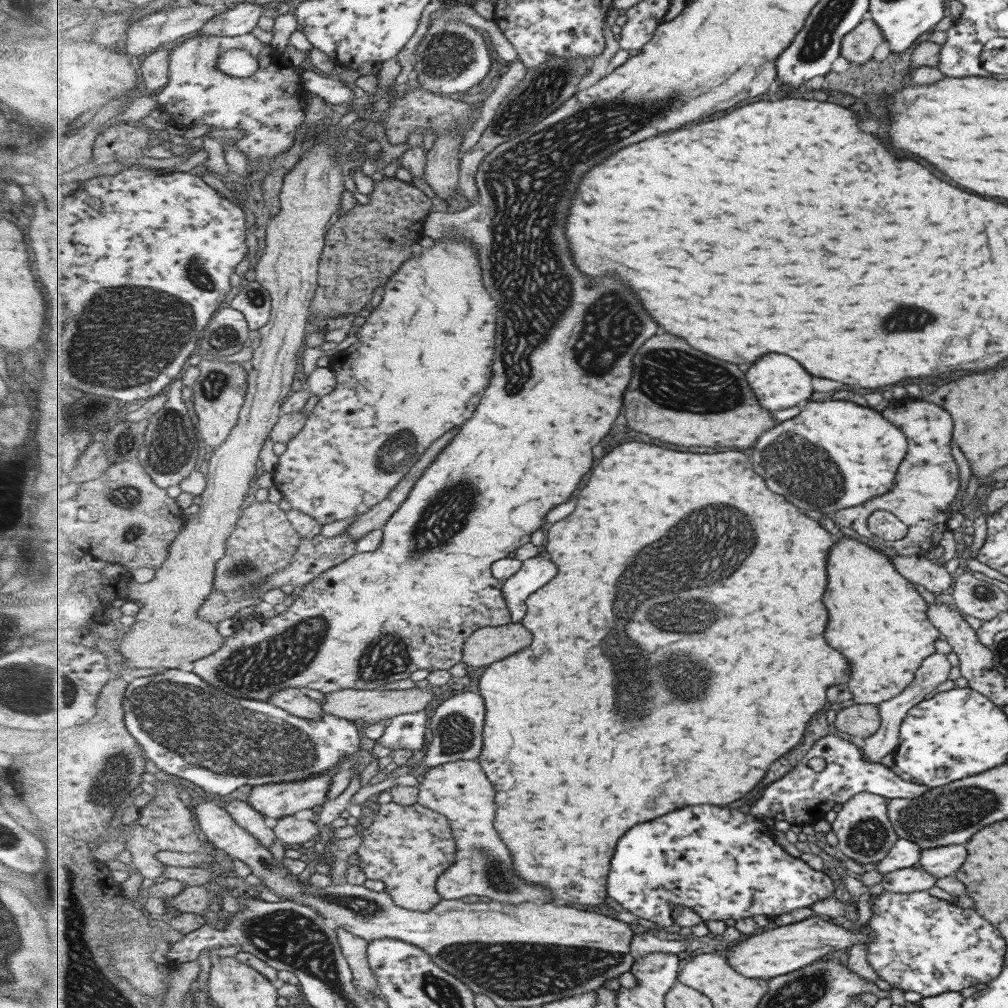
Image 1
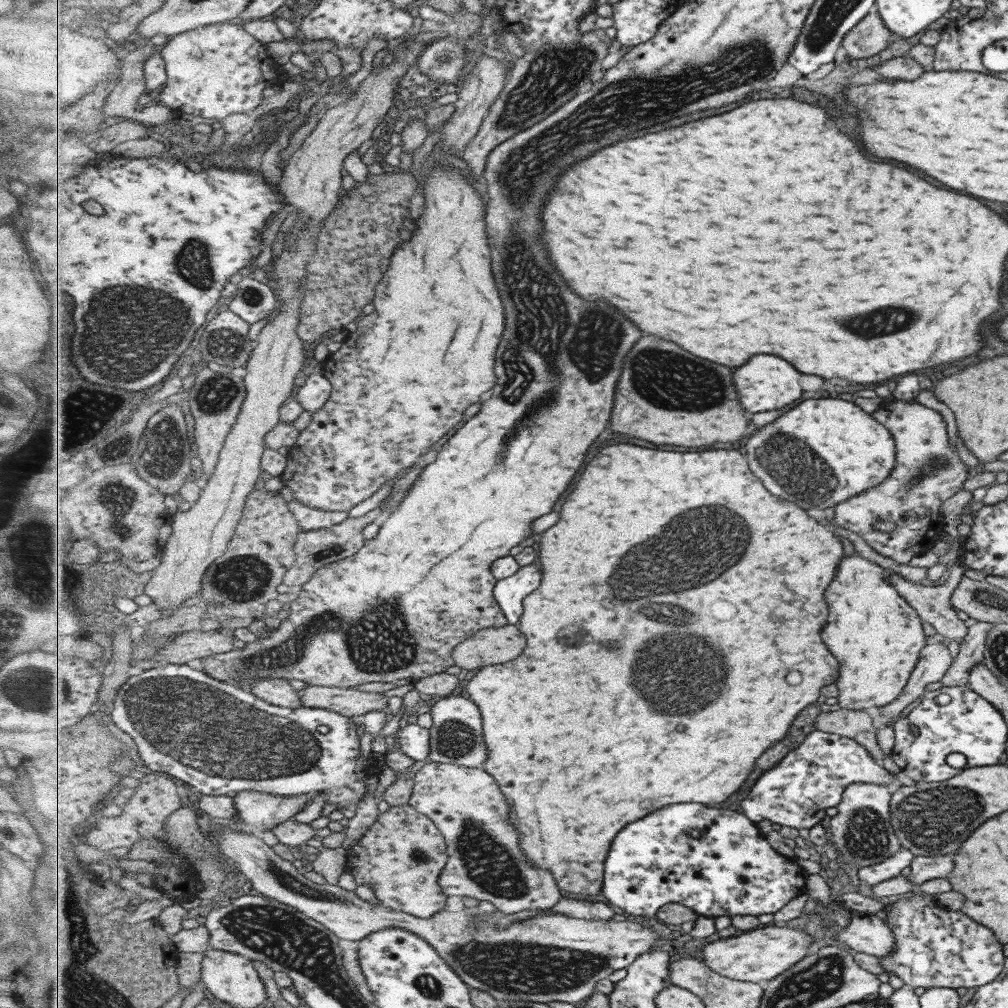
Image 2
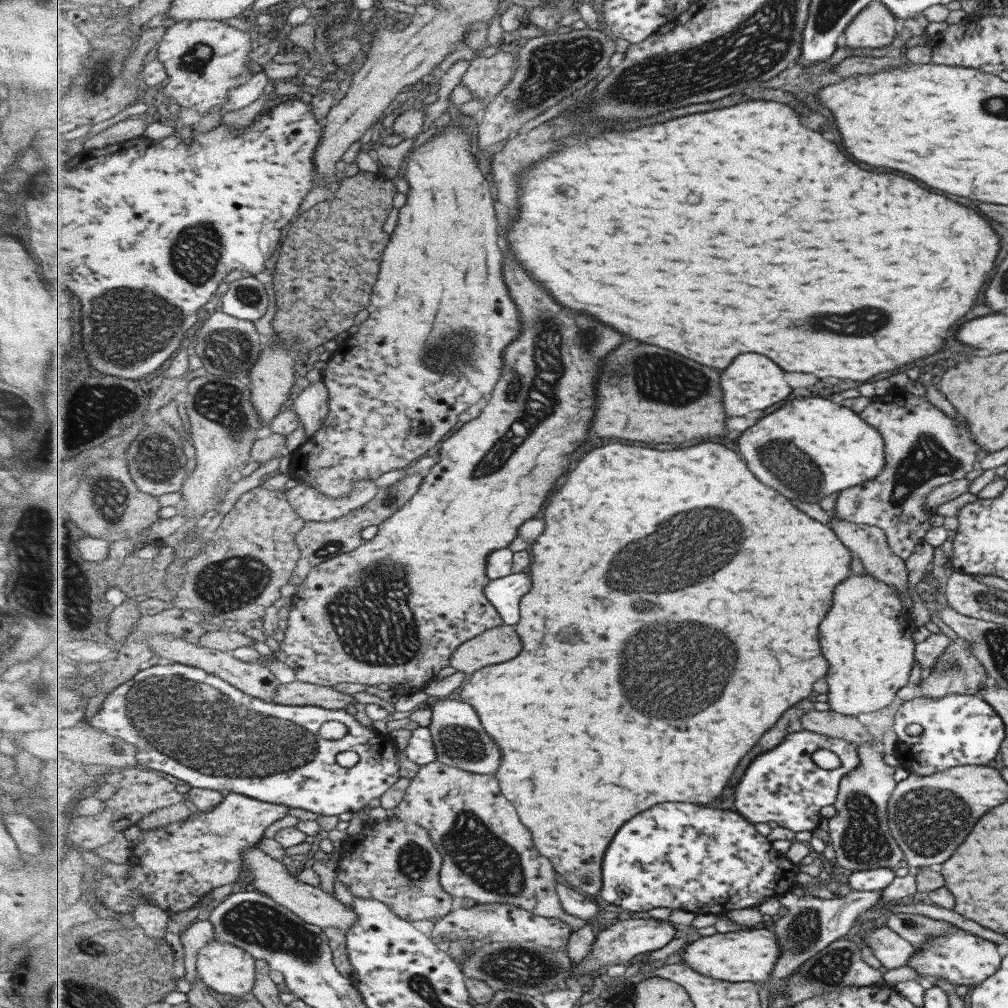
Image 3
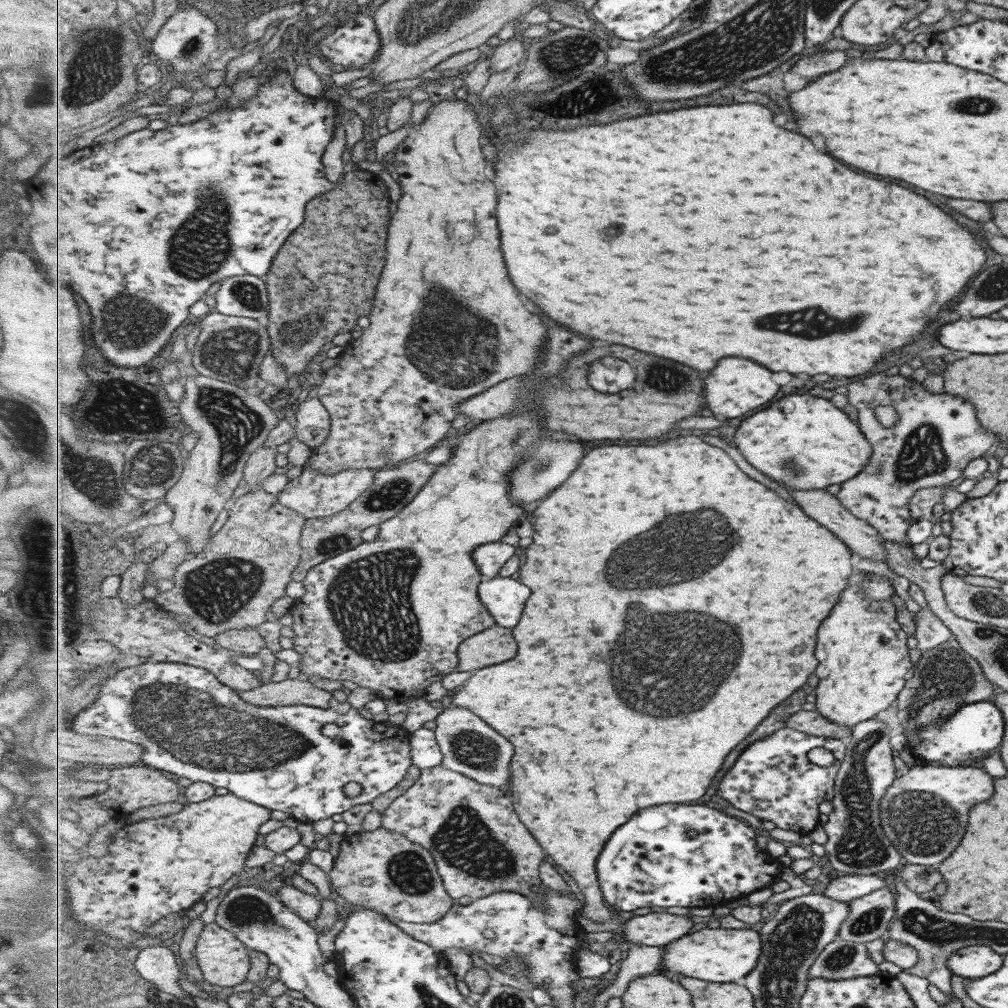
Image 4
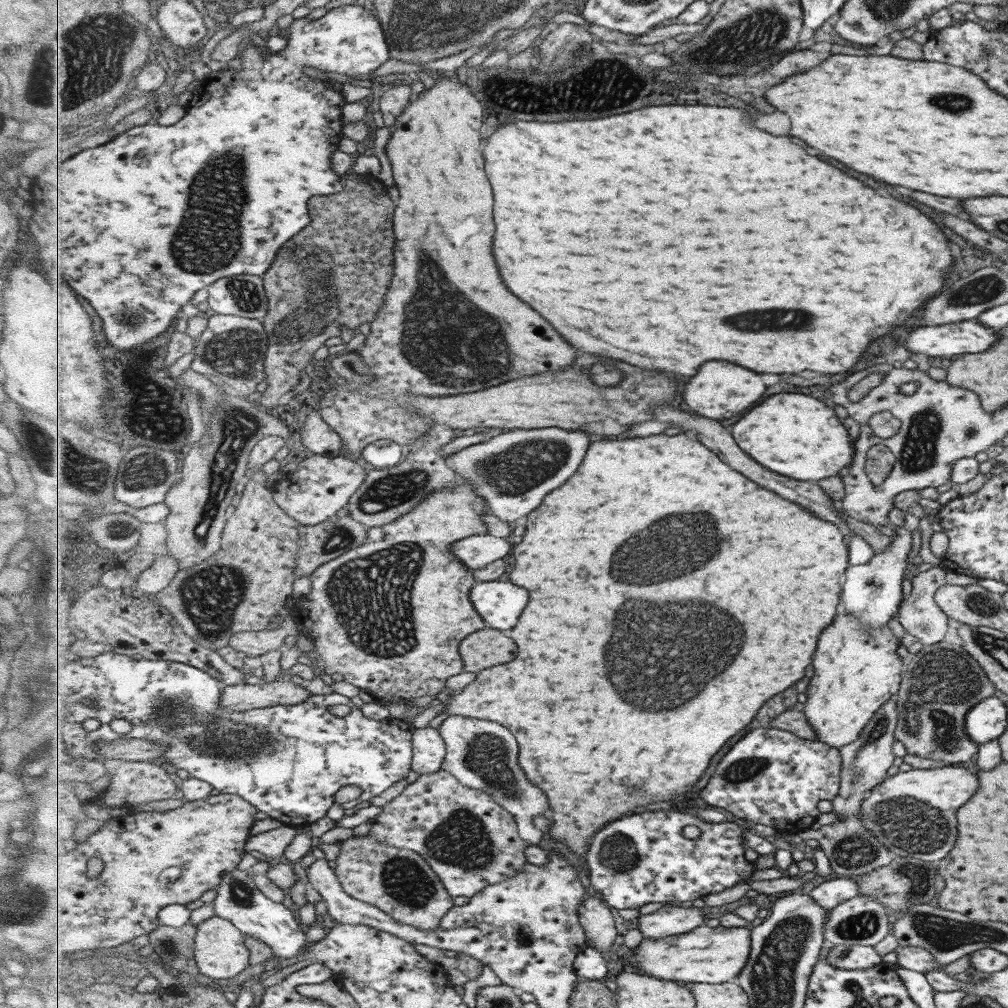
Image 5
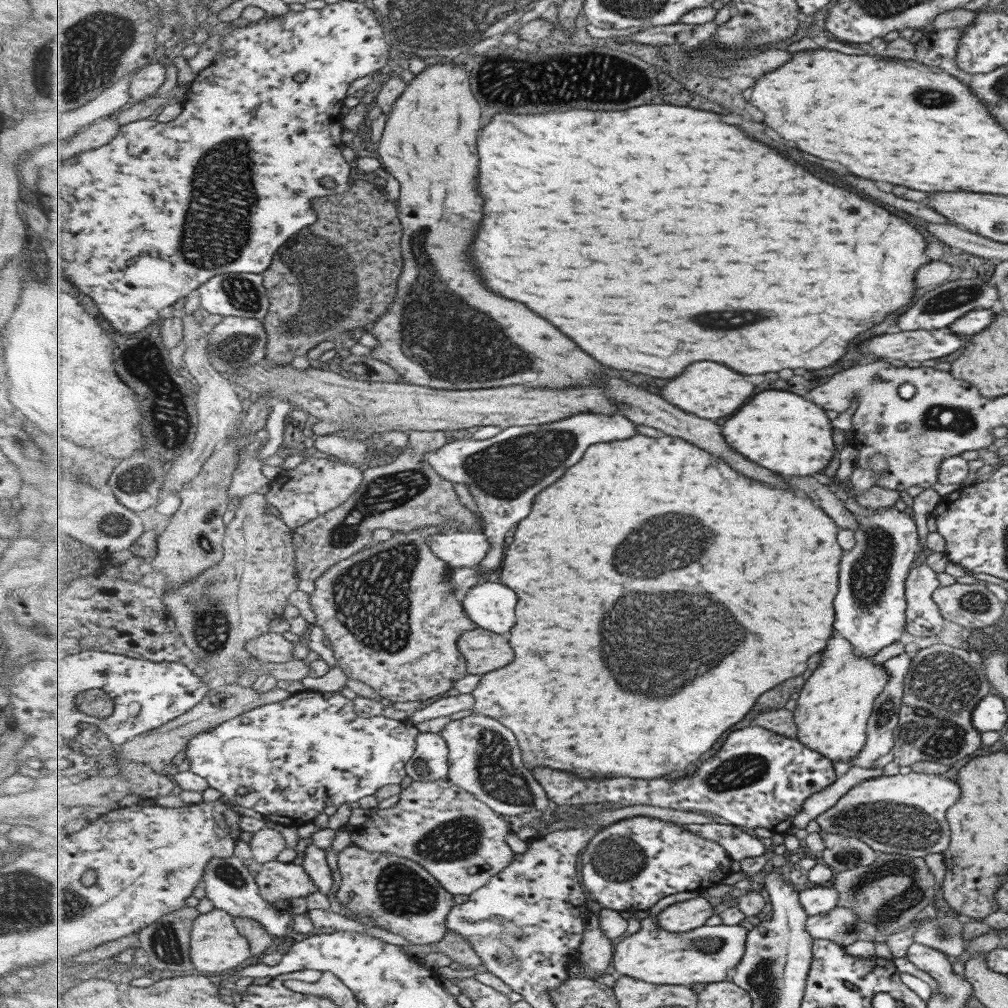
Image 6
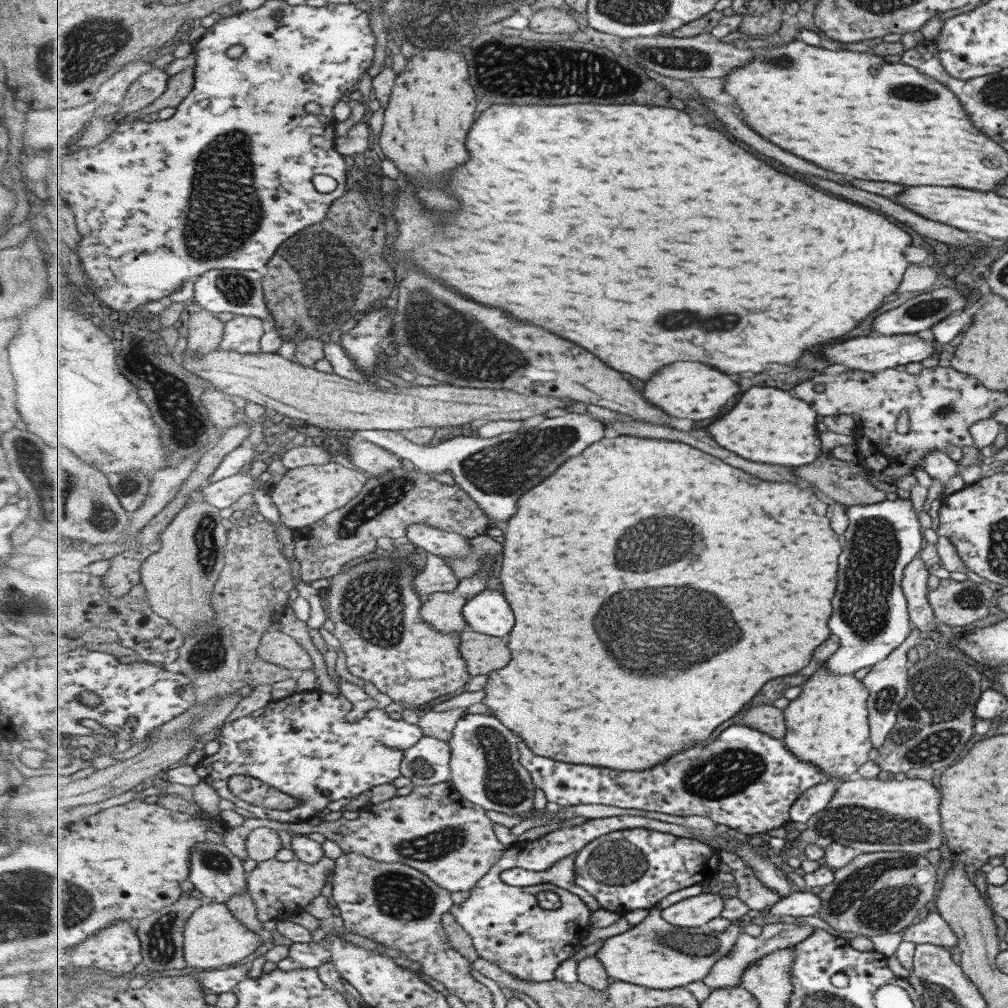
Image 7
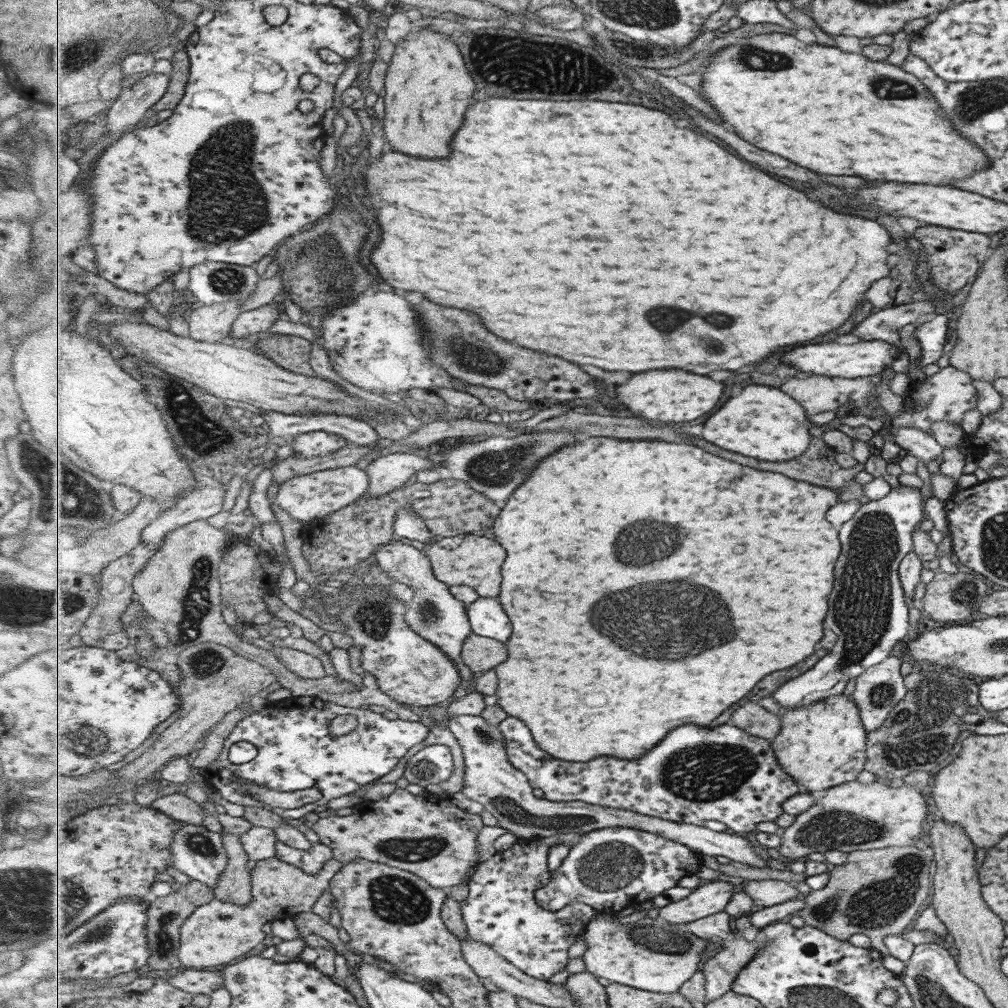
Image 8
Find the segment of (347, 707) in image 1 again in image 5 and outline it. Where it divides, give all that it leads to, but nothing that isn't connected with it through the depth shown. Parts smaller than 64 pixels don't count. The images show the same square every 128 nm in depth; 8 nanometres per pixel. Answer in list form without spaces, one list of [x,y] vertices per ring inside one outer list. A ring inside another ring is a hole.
[[[291,681],[226,685],[221,692],[221,709],[248,711],[275,705],[301,704],[309,696],[312,695],[307,688]]]

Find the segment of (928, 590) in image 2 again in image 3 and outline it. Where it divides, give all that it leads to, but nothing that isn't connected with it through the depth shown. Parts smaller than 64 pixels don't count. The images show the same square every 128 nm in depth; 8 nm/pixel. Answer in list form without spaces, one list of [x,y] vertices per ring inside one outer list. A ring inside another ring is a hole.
[[[829,512],[829,516],[827,526],[833,528],[833,532],[840,538],[843,545],[847,545],[851,552],[855,552],[856,557],[863,565],[864,571],[877,578],[879,582],[895,588],[897,592],[901,592],[903,598],[909,598],[909,593],[907,593],[909,592],[907,589],[907,570],[903,565],[903,561],[889,550],[887,543],[885,543],[883,531],[875,526],[853,524],[853,522],[839,520],[833,512]]]

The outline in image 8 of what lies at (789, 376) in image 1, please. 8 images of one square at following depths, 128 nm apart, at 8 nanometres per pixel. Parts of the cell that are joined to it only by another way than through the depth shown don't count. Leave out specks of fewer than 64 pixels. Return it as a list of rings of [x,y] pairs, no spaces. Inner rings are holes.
[[[651,370],[643,374],[635,374],[629,382],[619,385],[616,388],[615,397],[623,408],[635,414],[641,414],[645,418],[653,420],[673,420],[673,422],[691,422],[695,418],[705,416],[707,412],[713,412],[721,398],[725,396],[725,384],[717,382],[713,378],[693,374],[687,370]]]

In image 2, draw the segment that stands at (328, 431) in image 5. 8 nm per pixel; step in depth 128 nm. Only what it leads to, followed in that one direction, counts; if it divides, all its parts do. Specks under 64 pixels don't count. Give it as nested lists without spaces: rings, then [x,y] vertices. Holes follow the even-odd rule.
[[[318,368],[316,372],[305,378],[305,382],[299,388],[296,399],[303,403],[305,410],[315,413],[329,401],[332,391],[331,381]]]

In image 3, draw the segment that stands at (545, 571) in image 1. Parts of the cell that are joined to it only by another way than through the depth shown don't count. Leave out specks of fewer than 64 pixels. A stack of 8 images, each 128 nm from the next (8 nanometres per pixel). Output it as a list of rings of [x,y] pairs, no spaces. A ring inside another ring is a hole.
[[[529,572],[511,573],[509,576],[491,580],[487,584],[486,595],[499,611],[504,624],[515,625],[521,620],[519,602],[531,588],[533,578],[529,576]]]

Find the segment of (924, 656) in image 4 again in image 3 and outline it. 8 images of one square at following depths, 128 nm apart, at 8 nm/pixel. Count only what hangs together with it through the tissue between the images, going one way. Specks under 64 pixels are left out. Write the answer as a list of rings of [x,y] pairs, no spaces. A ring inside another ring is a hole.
[[[963,637],[951,640],[947,648],[941,652],[941,656],[935,660],[935,666],[929,668],[921,675],[920,682],[916,687],[919,697],[941,697],[947,693],[976,694],[983,685],[989,683],[983,665],[975,656],[971,655],[969,641]]]

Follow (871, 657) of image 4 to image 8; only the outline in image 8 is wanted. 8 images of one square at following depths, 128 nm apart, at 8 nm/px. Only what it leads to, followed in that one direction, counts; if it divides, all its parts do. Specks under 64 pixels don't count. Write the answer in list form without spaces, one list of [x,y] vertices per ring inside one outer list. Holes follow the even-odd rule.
[[[839,693],[823,697],[807,707],[787,709],[781,717],[781,732],[773,740],[774,752],[780,766],[798,782],[802,791],[811,791],[818,795],[829,788],[838,787],[839,784],[855,781],[866,763],[868,738],[866,729],[863,728],[865,724],[859,717],[859,708],[851,696]]]

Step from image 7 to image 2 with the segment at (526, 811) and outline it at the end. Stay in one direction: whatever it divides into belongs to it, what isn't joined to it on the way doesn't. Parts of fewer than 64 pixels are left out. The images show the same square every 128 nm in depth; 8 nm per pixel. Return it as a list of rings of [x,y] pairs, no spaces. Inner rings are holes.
[[[450,696],[437,701],[430,709],[433,724],[430,728],[429,762],[458,764],[483,768],[488,760],[481,708],[469,696]]]

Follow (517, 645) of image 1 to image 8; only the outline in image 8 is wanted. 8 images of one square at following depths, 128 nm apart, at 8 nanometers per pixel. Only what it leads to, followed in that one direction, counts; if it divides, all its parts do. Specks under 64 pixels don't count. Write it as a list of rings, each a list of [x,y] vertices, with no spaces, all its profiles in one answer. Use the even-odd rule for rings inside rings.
[[[473,633],[465,639],[462,658],[473,672],[484,673],[503,664],[509,654],[503,642]]]

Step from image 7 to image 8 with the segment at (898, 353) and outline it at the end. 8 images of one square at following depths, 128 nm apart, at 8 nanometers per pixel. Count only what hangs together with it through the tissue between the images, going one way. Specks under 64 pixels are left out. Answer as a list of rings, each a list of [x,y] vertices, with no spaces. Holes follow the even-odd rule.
[[[861,340],[853,344],[838,344],[837,342],[821,342],[813,346],[795,348],[783,360],[793,364],[793,368],[810,374],[828,377],[843,377],[844,379],[879,375],[885,368],[891,367],[897,358],[897,349],[883,340]]]

